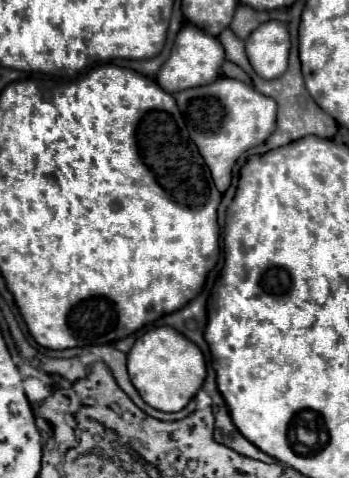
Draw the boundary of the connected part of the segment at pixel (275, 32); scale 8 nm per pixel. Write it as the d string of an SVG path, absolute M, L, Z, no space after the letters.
M266 21L246 39L246 53L262 79L276 79L288 67L290 33L280 21Z

